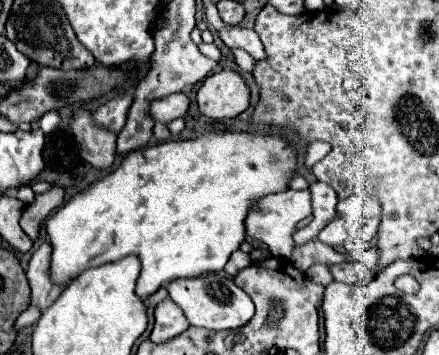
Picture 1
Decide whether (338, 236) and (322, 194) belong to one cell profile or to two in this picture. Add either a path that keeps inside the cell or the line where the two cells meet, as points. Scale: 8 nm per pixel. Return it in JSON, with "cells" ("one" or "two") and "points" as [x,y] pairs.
{"cells":"two","points":[[318,238],[319,234],[321,233],[321,230],[323,230],[323,228],[325,228],[327,224],[330,224],[333,220],[335,220],[335,218]]}

